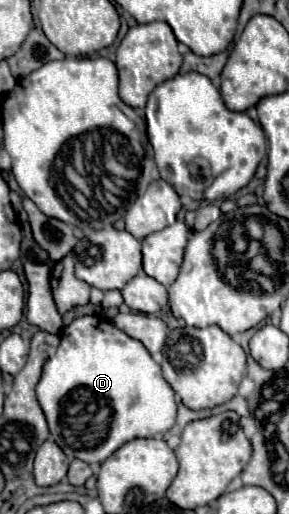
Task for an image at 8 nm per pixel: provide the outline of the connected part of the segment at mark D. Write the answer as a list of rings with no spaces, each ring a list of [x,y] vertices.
[[[87,315],[87,317],[79,317],[75,319],[69,327],[63,327],[61,333],[61,343],[59,343],[59,349],[57,353],[45,361],[43,365],[43,375],[37,383],[37,399],[41,403],[41,409],[47,417],[47,423],[49,423],[49,431],[51,431],[51,439],[63,449],[63,453],[69,457],[69,459],[81,459],[85,463],[103,463],[113,451],[117,451],[123,443],[131,441],[131,439],[137,439],[137,437],[161,437],[163,433],[167,433],[173,423],[175,423],[175,417],[177,417],[177,403],[175,403],[175,393],[171,389],[171,385],[163,379],[161,375],[161,369],[159,365],[151,359],[151,355],[147,353],[147,349],[135,341],[135,339],[129,339],[123,331],[119,331],[117,327],[113,327],[113,323],[105,317],[97,317],[97,315]]]

